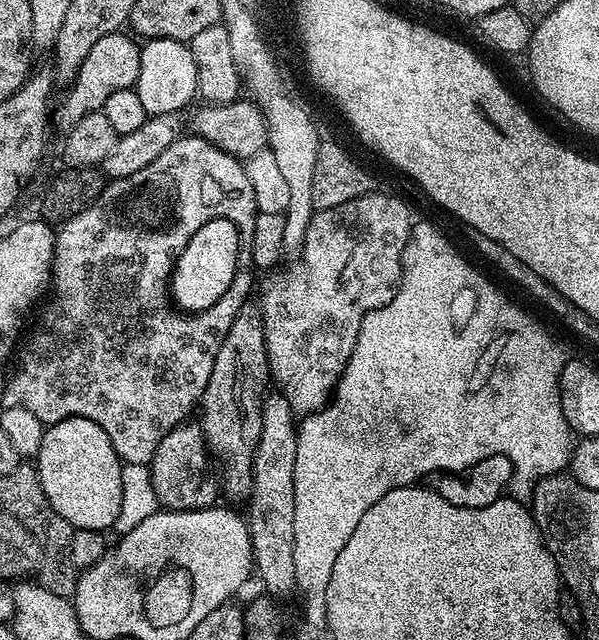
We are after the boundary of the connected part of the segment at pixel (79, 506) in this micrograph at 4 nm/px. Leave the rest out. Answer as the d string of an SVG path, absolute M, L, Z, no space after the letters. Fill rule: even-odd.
M70 416L47 428L45 438L41 438L41 450L37 457L37 471L41 490L45 490L45 498L49 498L49 506L71 524L72 529L84 528L106 533L114 529L117 514L121 514L121 470L117 450L113 450L113 442L109 442L109 434L97 426L89 418Z

